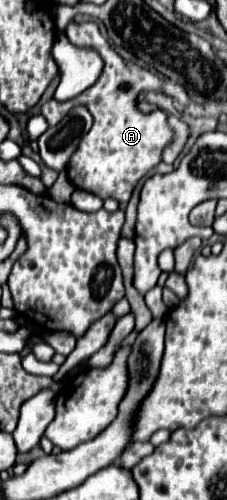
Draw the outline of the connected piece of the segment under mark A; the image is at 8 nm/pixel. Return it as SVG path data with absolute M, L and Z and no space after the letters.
M70 23L66 29L66 35L72 45L76 47L94 47L96 53L104 61L104 69L98 77L98 81L88 87L82 95L78 95L72 101L58 103L50 99L42 107L42 115L48 119L50 125L58 125L66 113L70 113L74 107L84 105L92 117L94 125L92 129L82 137L78 145L78 153L72 155L68 163L68 177L76 189L96 193L102 201L116 199L118 203L128 203L132 197L132 191L136 189L138 181L150 173L156 165L162 163L162 151L172 143L174 131L168 127L168 115L160 109L150 113L138 111L136 97L142 91L150 89L164 89L164 91L176 91L178 85L158 77L156 73L138 67L136 63L126 63L112 47L110 43L100 35L98 25L88 23Z

